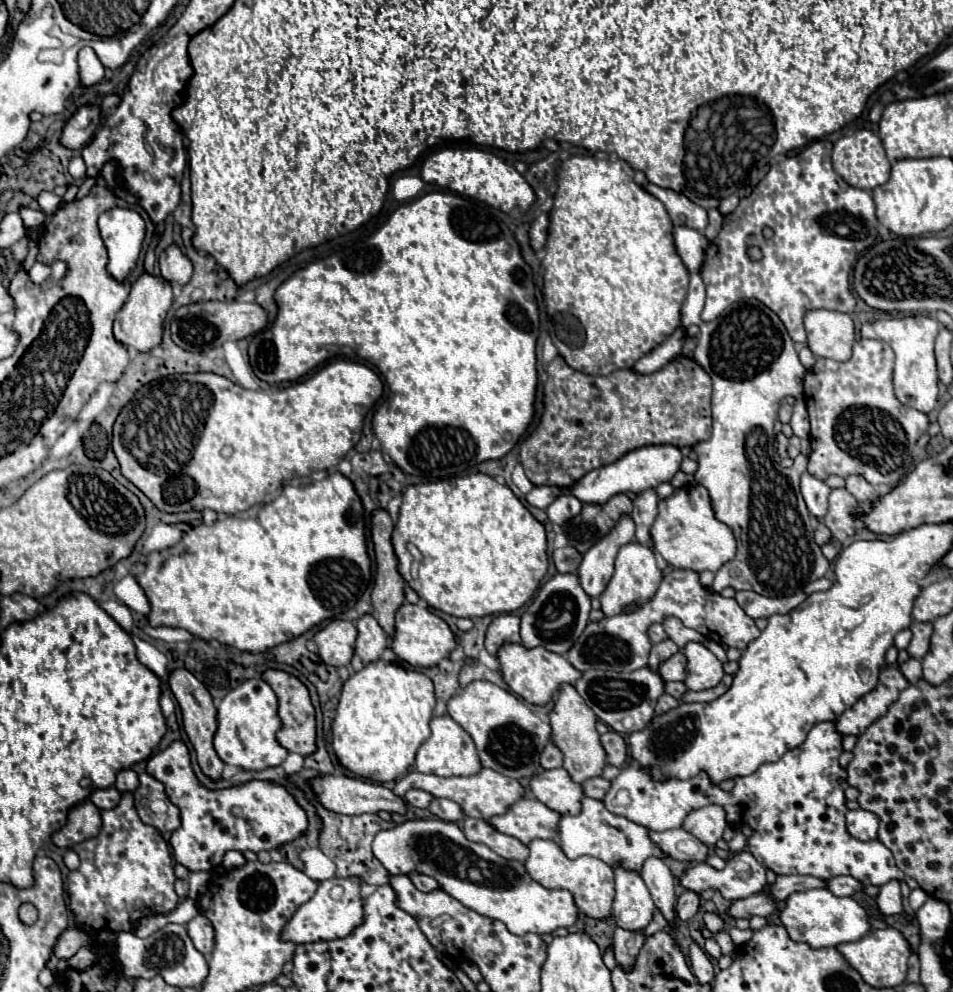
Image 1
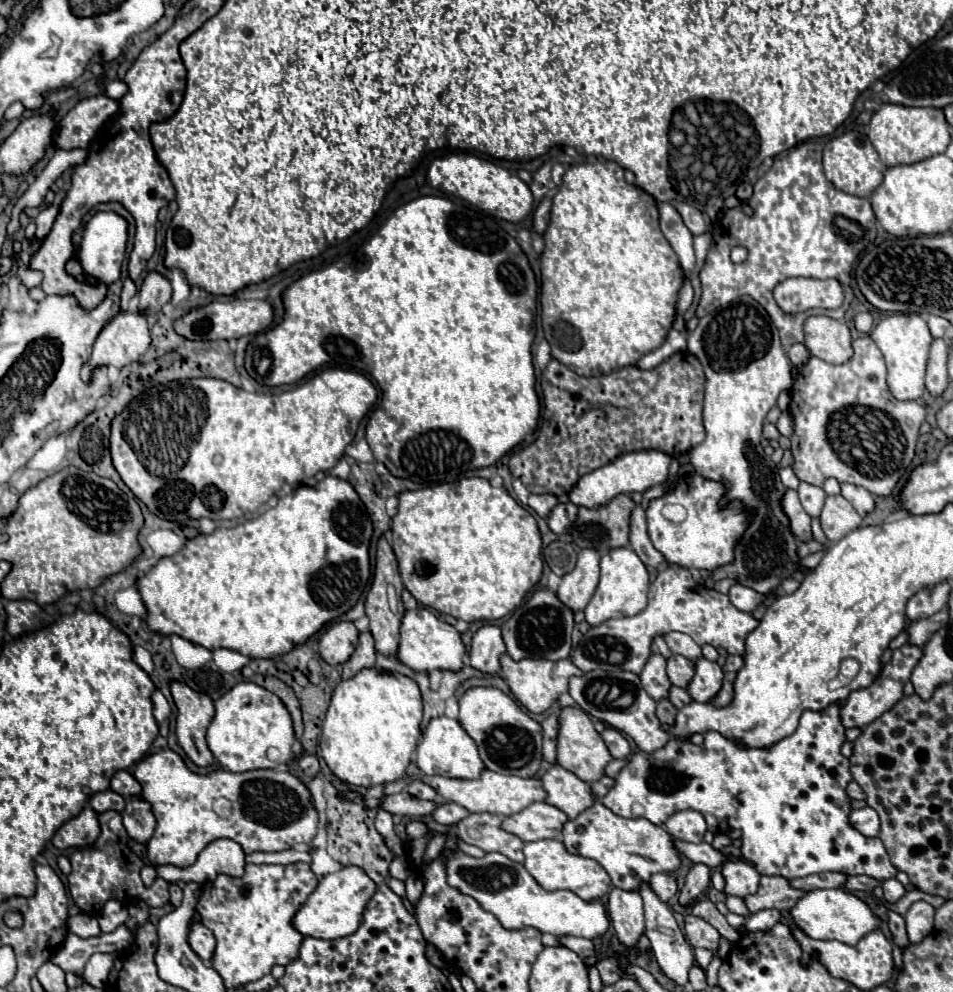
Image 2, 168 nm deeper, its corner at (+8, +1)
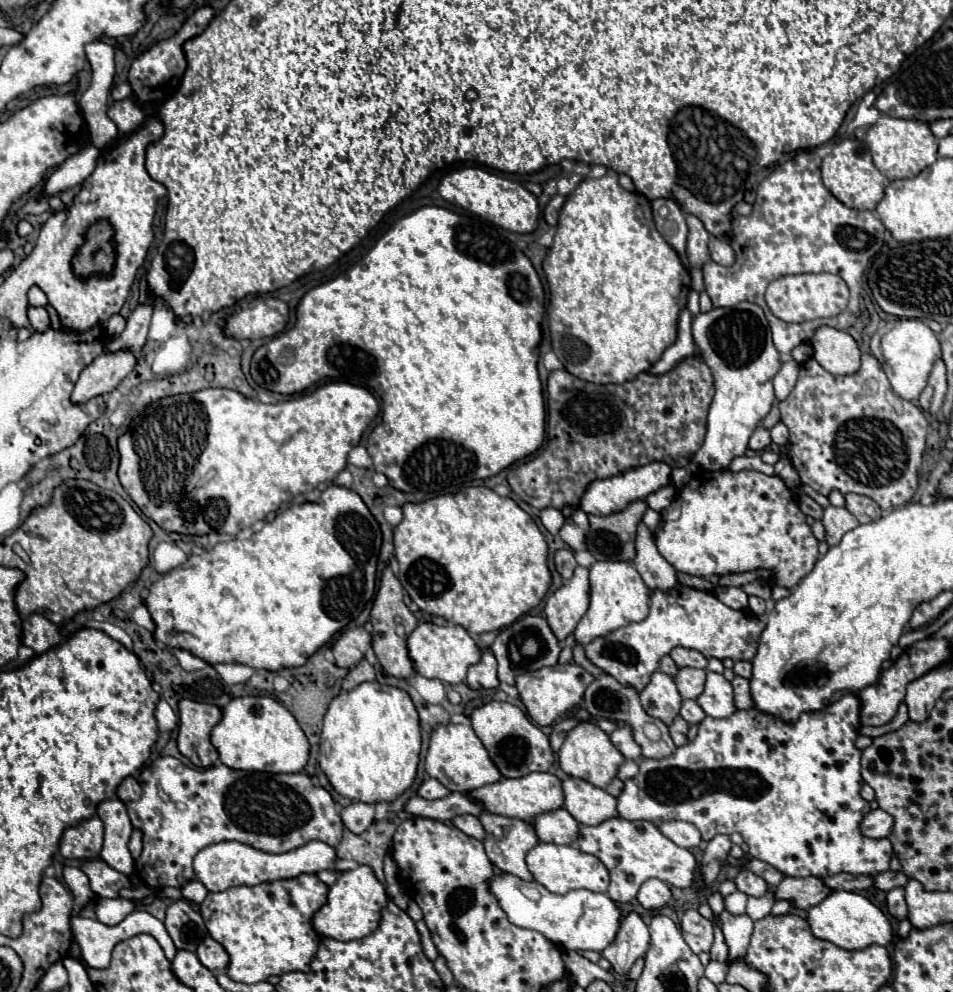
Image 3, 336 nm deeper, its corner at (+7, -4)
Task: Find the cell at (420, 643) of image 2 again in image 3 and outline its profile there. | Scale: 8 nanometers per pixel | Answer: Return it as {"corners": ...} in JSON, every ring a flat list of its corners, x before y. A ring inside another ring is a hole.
{"corners":[[418,623,418,627,408,635,408,655,414,663,414,671,422,677,438,677,448,685,458,685,466,679,466,671,470,665,480,661,480,649,468,635,468,631,460,625,438,627,434,623]]}

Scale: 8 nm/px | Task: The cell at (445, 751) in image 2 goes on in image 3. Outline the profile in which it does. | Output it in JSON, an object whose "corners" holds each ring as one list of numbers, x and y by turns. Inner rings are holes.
{"corners":[[438,725,430,737,430,745,426,751,426,759,424,759,424,767,426,773,434,779,438,779,444,787,448,787,450,791,460,791,460,793,468,793,474,791,482,785,494,783,498,781,502,775,498,773,496,765,490,761,488,751,484,749,482,741,476,737,472,727,464,727,464,725]]}

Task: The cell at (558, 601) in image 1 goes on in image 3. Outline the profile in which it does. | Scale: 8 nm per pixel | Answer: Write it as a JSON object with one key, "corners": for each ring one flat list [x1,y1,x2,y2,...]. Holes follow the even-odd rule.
{"corners":[[524,615,498,633,496,641,492,643,492,651,498,661,498,679,508,685,514,685,514,679,526,671,556,665,562,651,562,641,556,639,544,615]]}

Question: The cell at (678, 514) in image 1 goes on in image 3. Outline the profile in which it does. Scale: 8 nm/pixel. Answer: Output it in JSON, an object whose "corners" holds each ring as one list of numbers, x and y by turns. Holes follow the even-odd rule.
{"corners":[[702,471,680,489,678,497,661,515,664,518,656,527,654,541,660,555,680,573,710,577,764,567,774,569,776,585,792,589,800,583,800,579,804,579,804,575,808,575,808,571,812,571,816,559,820,557,818,541,806,523,806,515,798,509,796,495,780,477,768,477,758,471]]}

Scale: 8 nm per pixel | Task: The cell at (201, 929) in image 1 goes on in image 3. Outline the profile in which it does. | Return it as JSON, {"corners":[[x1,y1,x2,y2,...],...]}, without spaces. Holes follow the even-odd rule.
{"corners":[[206,937,198,949,196,949,198,959,202,961,202,965,206,965,210,971,222,971,228,965,228,953,224,951,224,947,214,941,212,937]]}

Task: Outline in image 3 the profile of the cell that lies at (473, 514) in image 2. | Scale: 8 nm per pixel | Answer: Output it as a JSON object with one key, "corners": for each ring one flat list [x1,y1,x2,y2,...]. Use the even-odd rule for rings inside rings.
{"corners":[[468,487,468,489,460,491,460,493,438,495,434,499,422,501,422,503,406,503,402,509,404,509,404,519,402,519,400,525,394,527,394,553,396,553,396,559,400,563,398,579,400,579,402,587,408,591,410,599,422,611,426,611,430,615,444,617,444,619,448,619,448,621,452,621,456,625,462,625,468,633,486,633,486,631,498,631,502,627,512,625,520,615,524,615,532,607,536,607,542,601,542,597,546,595,546,591,550,587,550,581,552,581,550,569,548,569,548,563,546,563,546,559,548,559,546,539,540,533,540,529,534,523,534,519,524,509,520,509,510,497,500,497,488,487]]}

